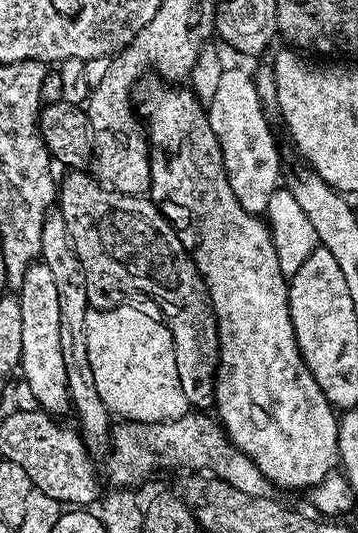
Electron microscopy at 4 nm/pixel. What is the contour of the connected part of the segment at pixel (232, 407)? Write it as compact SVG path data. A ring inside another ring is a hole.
M159 83L148 84L142 90L143 96L146 97L146 110L150 113L150 126L148 122L150 189L148 197L173 226L178 234L178 239L184 244L184 248L190 251L196 268L201 272L203 280L206 281L206 287L214 305L214 315L218 321L218 372L214 379L214 406L216 411L218 410L217 421L222 423L222 429L232 440L232 444L236 444L236 448L240 448L240 452L244 452L244 456L248 456L252 460L252 464L256 464L256 468L260 468L260 472L264 472L271 487L278 489L279 486L282 490L313 491L314 487L319 486L329 474L335 473L336 467L339 465L339 415L336 413L335 407L331 406L324 396L320 384L316 384L312 372L306 367L298 351L296 336L292 328L292 316L288 308L288 278L281 272L280 260L277 259L276 248L270 237L270 228L259 215L249 214L244 212L244 208L240 208L240 204L226 179L224 164L220 156L220 144L216 140L216 132L212 132L212 124L208 124L207 107L204 105L203 99L195 96L193 90L183 88L181 85Z

